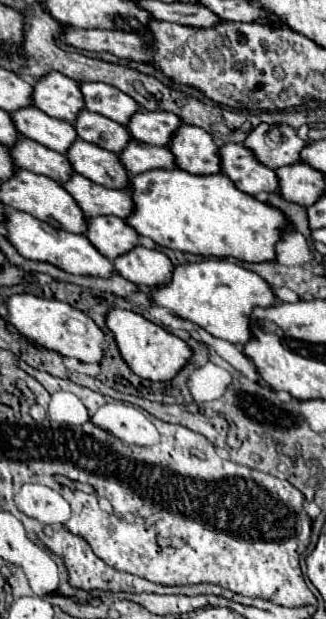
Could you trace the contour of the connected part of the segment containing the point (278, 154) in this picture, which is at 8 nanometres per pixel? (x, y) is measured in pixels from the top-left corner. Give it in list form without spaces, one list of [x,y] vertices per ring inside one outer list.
[[[258,125],[244,145],[256,153],[256,157],[270,169],[280,169],[286,165],[300,163],[300,153],[308,145],[306,139],[296,135],[290,125]]]

